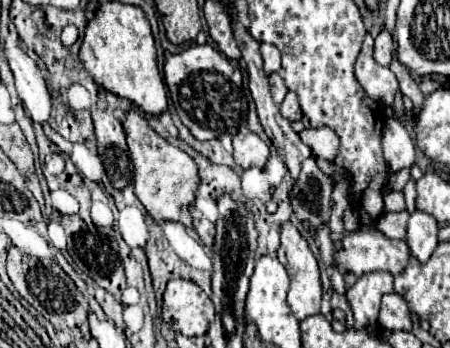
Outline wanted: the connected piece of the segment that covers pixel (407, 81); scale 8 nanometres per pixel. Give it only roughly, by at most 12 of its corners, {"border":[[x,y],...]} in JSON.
{"border":[[396,39],[394,59],[390,71],[394,71],[402,95],[410,97],[418,111],[424,93],[412,79],[402,63],[396,59]]}

